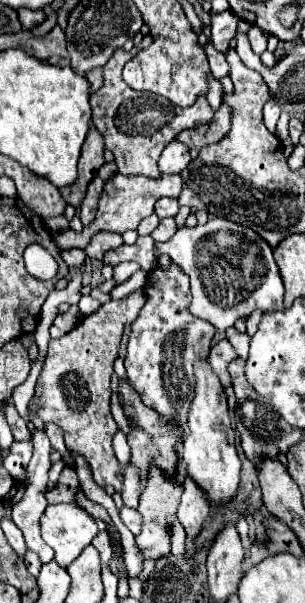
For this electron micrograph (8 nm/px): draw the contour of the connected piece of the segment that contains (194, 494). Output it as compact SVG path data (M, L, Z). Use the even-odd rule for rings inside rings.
M186 478L184 482L186 484L184 484L184 494L182 494L182 500L178 506L178 520L186 530L186 552L184 552L184 556L192 558L196 554L194 538L198 538L202 528L204 528L204 522L210 514L210 504L208 504L204 492L190 478Z

